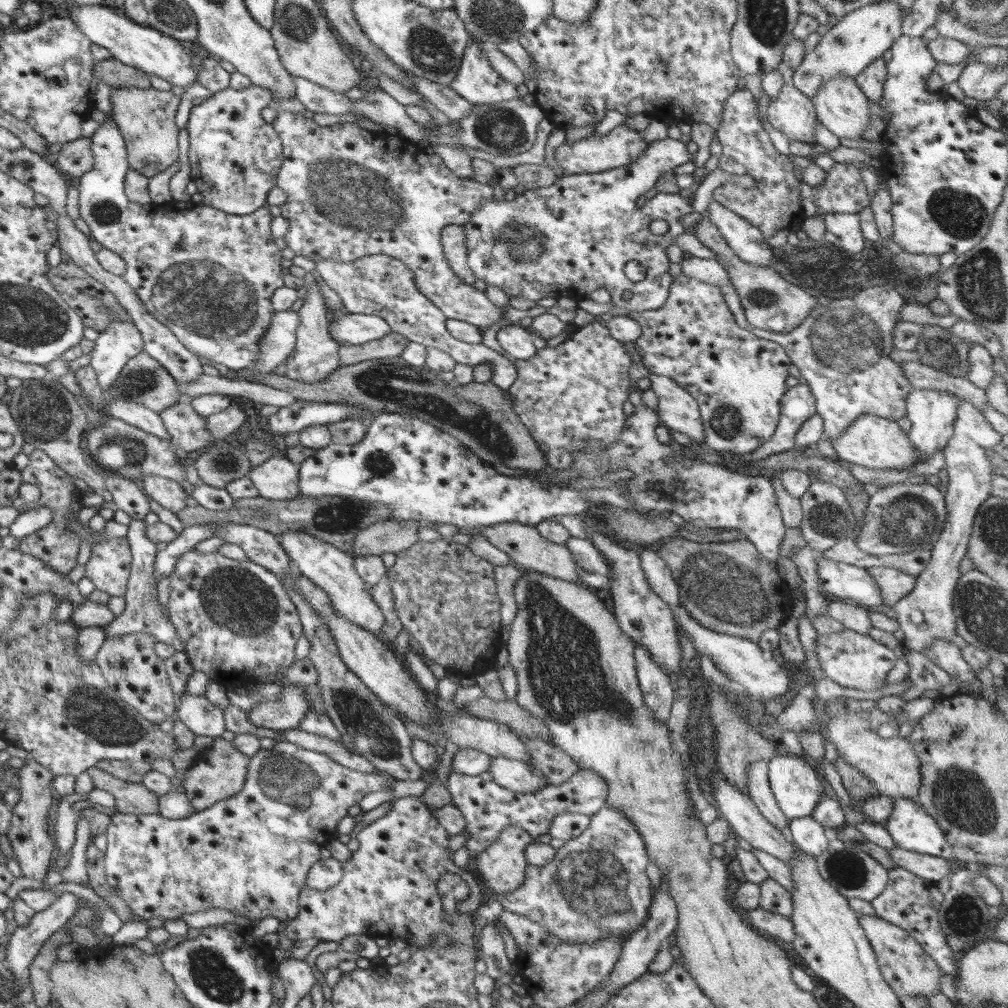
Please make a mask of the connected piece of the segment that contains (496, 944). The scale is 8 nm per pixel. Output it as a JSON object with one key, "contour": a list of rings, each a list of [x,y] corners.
{"contour":[[[494,922],[485,924],[480,933],[480,944],[482,944],[481,959],[486,963],[486,974],[495,981],[510,970],[512,962],[506,957],[504,941]]]}

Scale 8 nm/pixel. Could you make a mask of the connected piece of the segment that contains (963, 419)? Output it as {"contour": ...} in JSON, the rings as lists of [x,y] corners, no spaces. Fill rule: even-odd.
{"contour":[[[953,395],[958,404],[956,421],[953,424],[953,437],[943,448],[945,468],[949,481],[944,494],[947,510],[946,522],[939,539],[931,551],[928,565],[916,577],[914,588],[891,607],[896,614],[899,628],[904,632],[903,645],[906,650],[925,652],[933,640],[945,638],[952,641],[956,633],[957,618],[953,610],[953,596],[959,577],[958,566],[966,555],[974,517],[980,505],[991,496],[993,466],[989,461],[987,449],[993,449],[1002,442],[1001,434],[996,432],[984,418],[984,413],[974,405]]]}

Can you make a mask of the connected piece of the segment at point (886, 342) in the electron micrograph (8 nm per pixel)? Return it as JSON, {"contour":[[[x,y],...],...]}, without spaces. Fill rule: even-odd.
{"contour":[[[690,257],[682,260],[681,265],[684,276],[720,288],[724,302],[740,328],[754,334],[756,338],[776,342],[784,348],[814,395],[816,414],[822,418],[826,440],[842,436],[862,415],[875,415],[892,421],[907,416],[905,405],[912,389],[911,382],[905,372],[901,371],[899,362],[888,356],[893,348],[892,331],[896,322],[901,320],[900,309],[905,301],[890,284],[884,286],[884,294],[881,294],[878,287],[864,289],[856,296],[832,299],[830,304],[820,305],[810,312],[803,324],[792,328],[792,332],[774,333],[749,324],[736,290],[728,280],[726,270],[718,262]]]}

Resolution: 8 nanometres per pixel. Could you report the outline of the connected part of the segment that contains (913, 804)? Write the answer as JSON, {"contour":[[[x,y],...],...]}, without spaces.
{"contour":[[[893,798],[892,815],[883,823],[883,826],[893,838],[895,846],[912,850],[920,854],[928,854],[943,858],[950,863],[956,863],[952,845],[946,840],[944,833],[936,824],[936,820],[929,816],[924,808],[912,798]]]}

